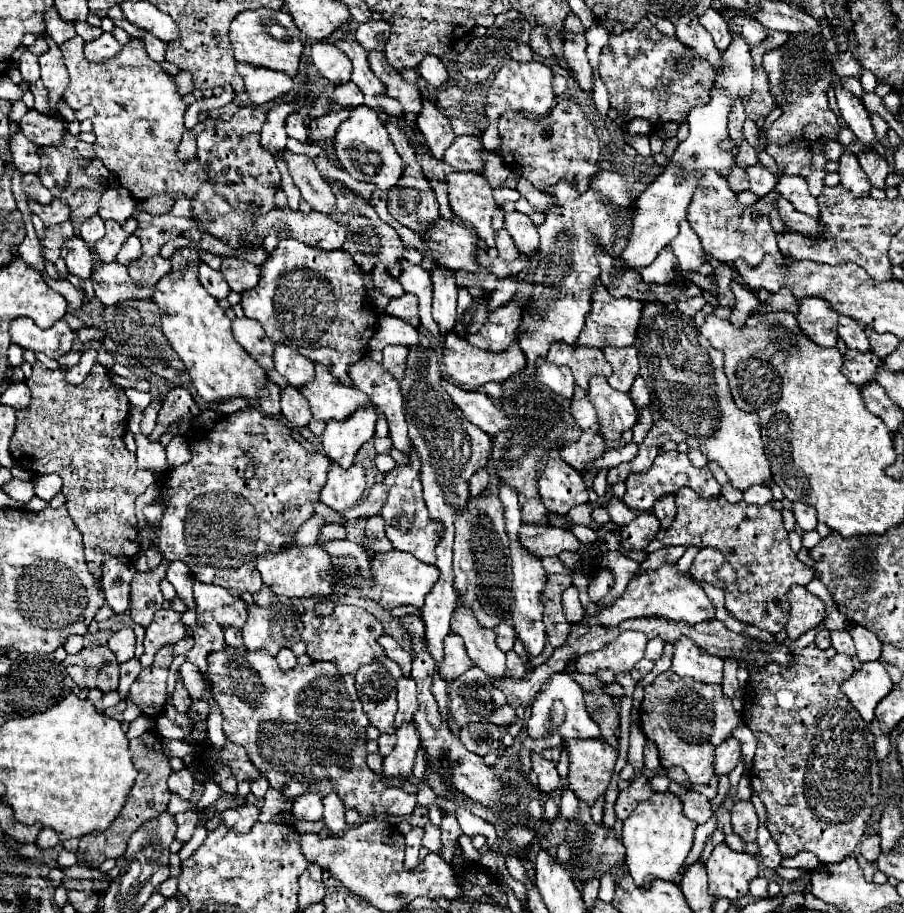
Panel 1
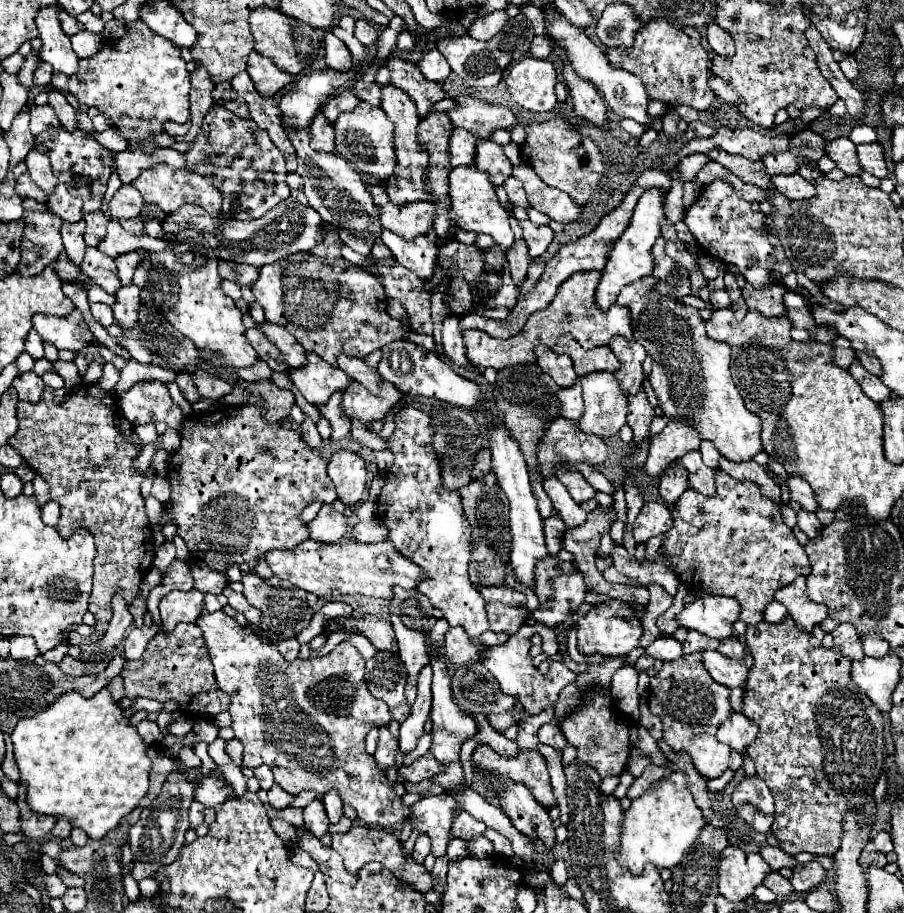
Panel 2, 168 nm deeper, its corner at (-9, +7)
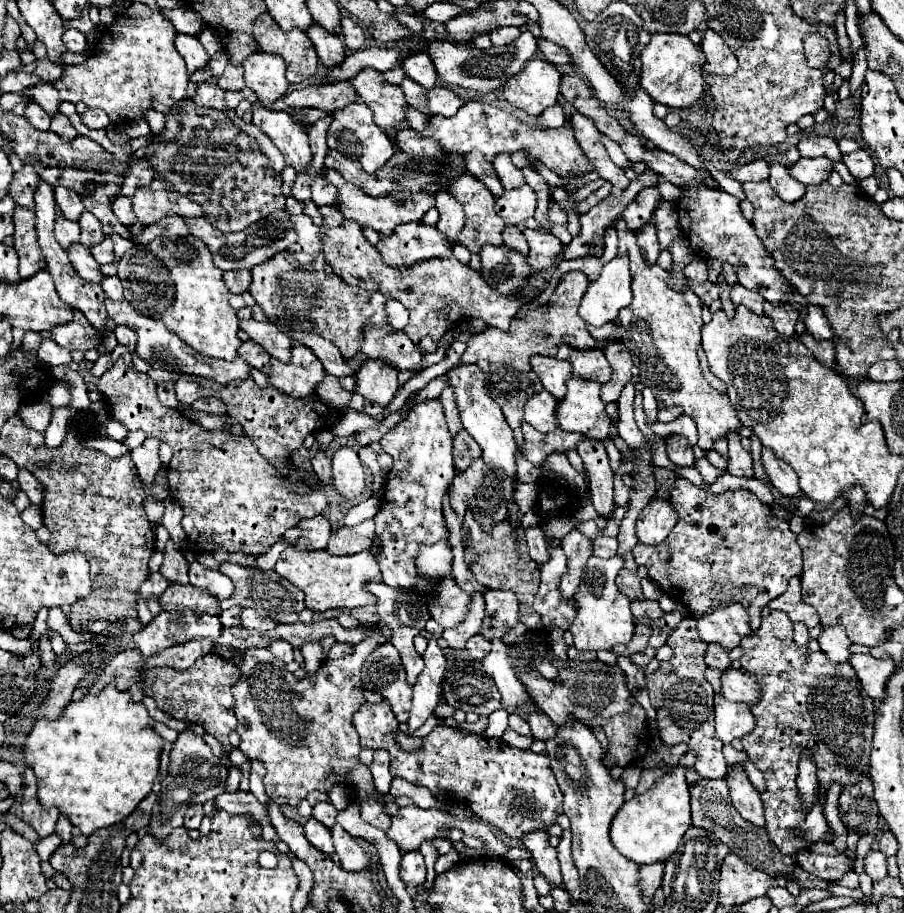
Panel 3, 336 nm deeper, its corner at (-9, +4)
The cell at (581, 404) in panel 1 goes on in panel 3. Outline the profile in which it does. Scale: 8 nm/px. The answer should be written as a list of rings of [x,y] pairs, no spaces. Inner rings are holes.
[[[541,391],[541,393],[533,395],[525,403],[525,415],[523,415],[523,419],[531,427],[535,427],[537,431],[549,433],[549,431],[557,429],[555,409],[557,409],[557,399],[549,391]]]

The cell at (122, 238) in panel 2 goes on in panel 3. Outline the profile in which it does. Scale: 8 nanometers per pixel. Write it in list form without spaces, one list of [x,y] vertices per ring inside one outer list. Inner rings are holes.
[[[105,237],[103,243],[91,247],[91,255],[95,255],[95,261],[99,261],[101,265],[113,263],[113,241],[109,237]]]

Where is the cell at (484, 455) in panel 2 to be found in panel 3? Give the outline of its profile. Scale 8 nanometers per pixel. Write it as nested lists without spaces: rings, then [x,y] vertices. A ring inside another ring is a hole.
[[[461,429],[453,439],[453,455],[455,455],[455,467],[459,471],[465,471],[473,459],[481,457],[481,449],[477,441],[465,429]]]

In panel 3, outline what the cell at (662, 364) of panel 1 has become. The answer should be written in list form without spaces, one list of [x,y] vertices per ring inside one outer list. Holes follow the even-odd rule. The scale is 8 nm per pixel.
[[[623,219],[615,223],[619,235],[617,255],[629,257],[631,269],[631,291],[633,303],[619,311],[623,345],[633,347],[633,363],[639,367],[639,379],[645,387],[655,393],[661,405],[679,405],[685,409],[699,429],[699,447],[709,451],[719,437],[727,431],[739,431],[741,423],[727,393],[717,393],[703,377],[697,359],[697,347],[701,345],[701,301],[699,297],[685,289],[685,281],[673,277],[673,273],[663,271],[659,265],[647,263],[643,251],[635,241],[635,233],[625,227]]]

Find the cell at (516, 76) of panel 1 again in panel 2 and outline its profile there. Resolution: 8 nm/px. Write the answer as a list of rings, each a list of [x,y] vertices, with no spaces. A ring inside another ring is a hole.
[[[523,58],[507,74],[507,90],[513,100],[531,112],[549,112],[557,106],[557,72],[549,60]]]

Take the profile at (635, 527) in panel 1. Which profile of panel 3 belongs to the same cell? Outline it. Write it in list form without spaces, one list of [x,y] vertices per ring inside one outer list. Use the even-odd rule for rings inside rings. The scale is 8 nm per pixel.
[[[651,499],[637,519],[637,537],[645,545],[661,543],[677,525],[677,513],[665,499]]]

